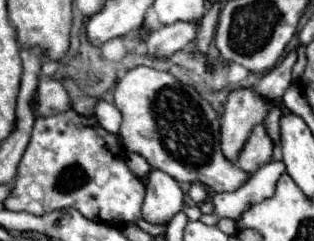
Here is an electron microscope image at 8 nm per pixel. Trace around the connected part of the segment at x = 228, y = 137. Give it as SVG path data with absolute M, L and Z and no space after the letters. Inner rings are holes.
M233 90L221 118L221 150L229 162L237 162L253 128L263 122L267 104L253 90Z

